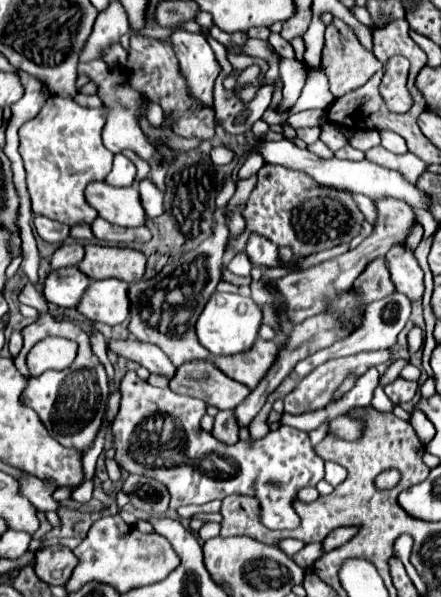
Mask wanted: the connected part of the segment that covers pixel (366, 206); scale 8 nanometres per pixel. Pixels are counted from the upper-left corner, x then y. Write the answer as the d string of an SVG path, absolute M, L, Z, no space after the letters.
M352 194L354 196L354 200L356 200L356 204L360 206L360 210L366 214L366 218L368 218L368 222L370 224L374 224L376 222L376 206L372 204L372 200L370 198L366 198L366 196L358 196L358 194Z

